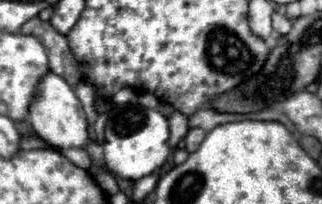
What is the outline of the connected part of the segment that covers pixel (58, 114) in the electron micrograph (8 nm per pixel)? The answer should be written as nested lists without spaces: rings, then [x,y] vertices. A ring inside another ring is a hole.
[[[47,74],[41,82],[39,82],[39,96],[35,98],[35,102],[29,108],[29,124],[33,126],[33,130],[37,132],[37,136],[47,142],[49,146],[63,150],[63,148],[87,148],[89,142],[89,132],[87,132],[87,118],[85,112],[81,108],[81,102],[75,96],[75,90],[61,78],[55,74]]]

